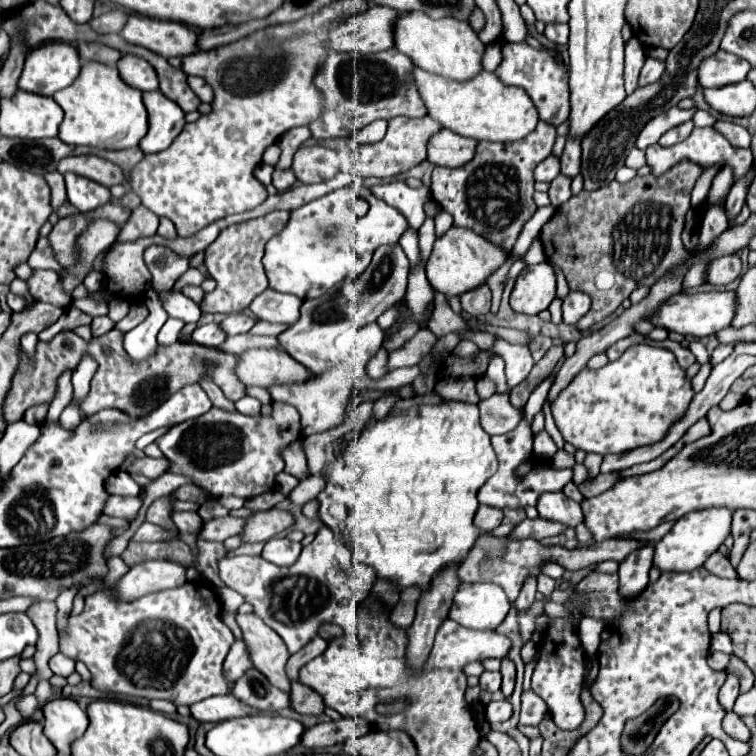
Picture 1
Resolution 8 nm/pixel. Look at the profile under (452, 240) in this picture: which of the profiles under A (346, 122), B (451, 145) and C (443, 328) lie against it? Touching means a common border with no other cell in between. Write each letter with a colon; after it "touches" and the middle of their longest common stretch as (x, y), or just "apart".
A: apart
B: apart
C: touches (442, 293)

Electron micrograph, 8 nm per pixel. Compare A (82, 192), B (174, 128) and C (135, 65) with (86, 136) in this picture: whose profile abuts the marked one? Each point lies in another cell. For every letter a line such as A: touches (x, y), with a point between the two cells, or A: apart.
A: apart
B: touches (147, 119)
C: touches (124, 81)

